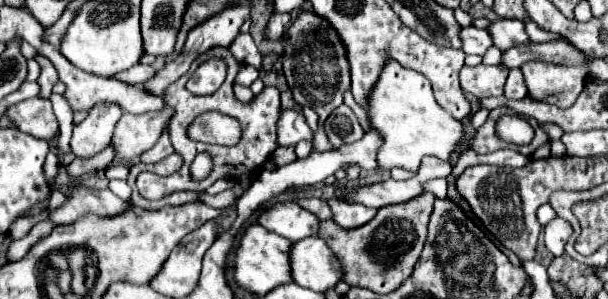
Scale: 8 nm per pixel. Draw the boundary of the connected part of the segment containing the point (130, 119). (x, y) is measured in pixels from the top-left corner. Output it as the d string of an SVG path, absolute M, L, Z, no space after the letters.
M166 107L162 113L148 111L140 115L124 111L120 121L116 123L112 137L116 159L122 161L138 159L146 149L154 145L154 141L158 141L164 125L170 121L170 115L172 115L170 107Z

